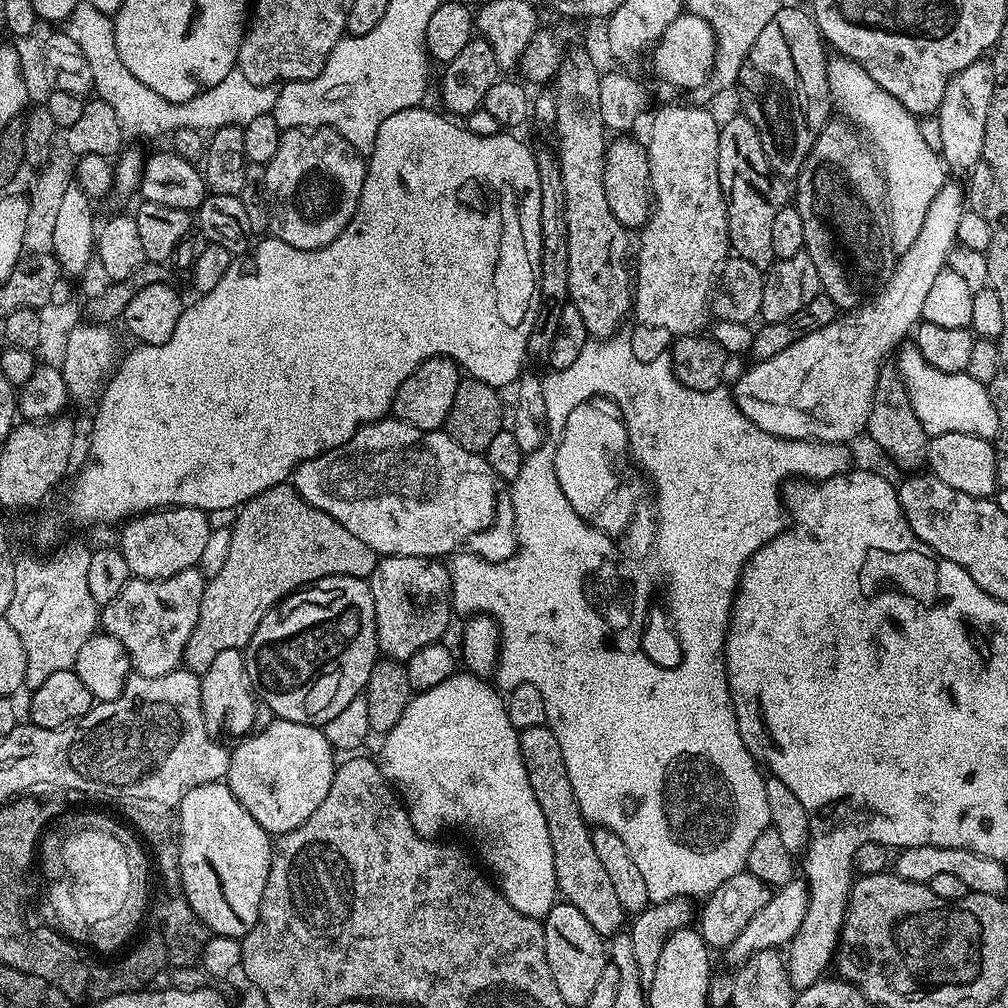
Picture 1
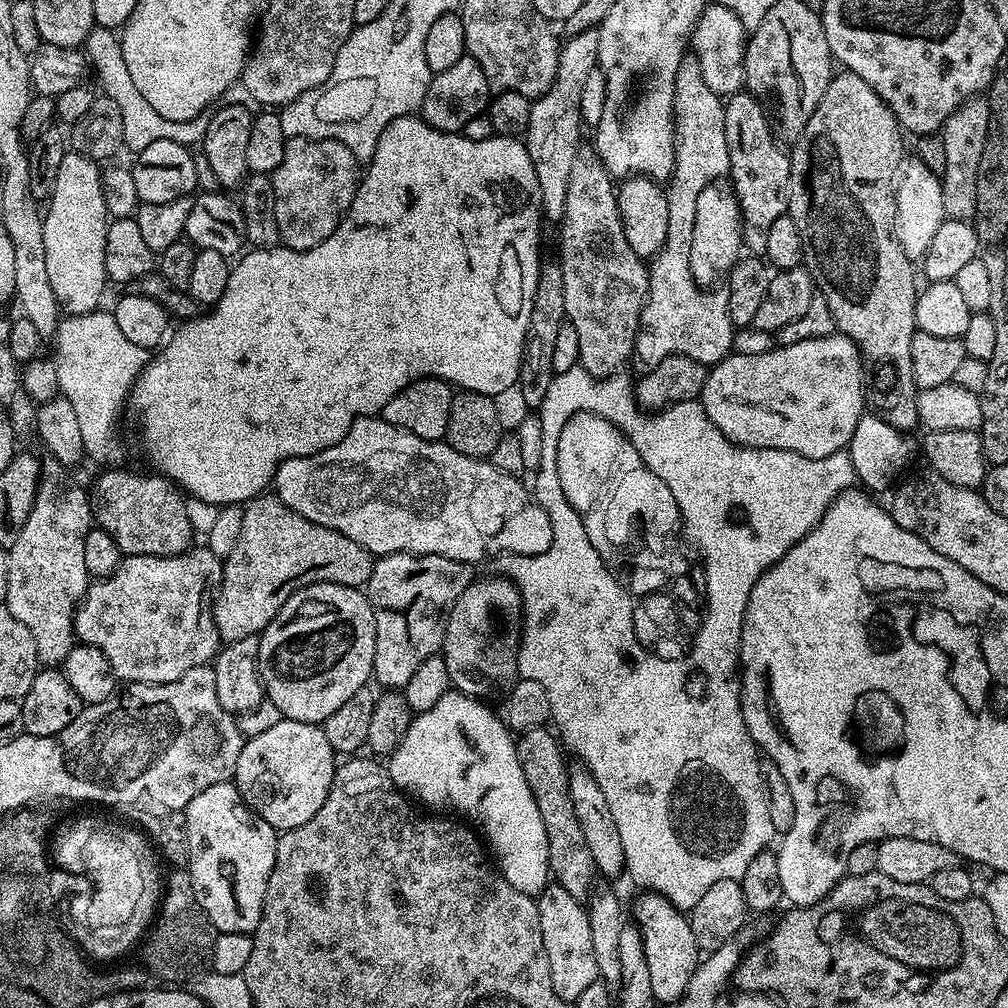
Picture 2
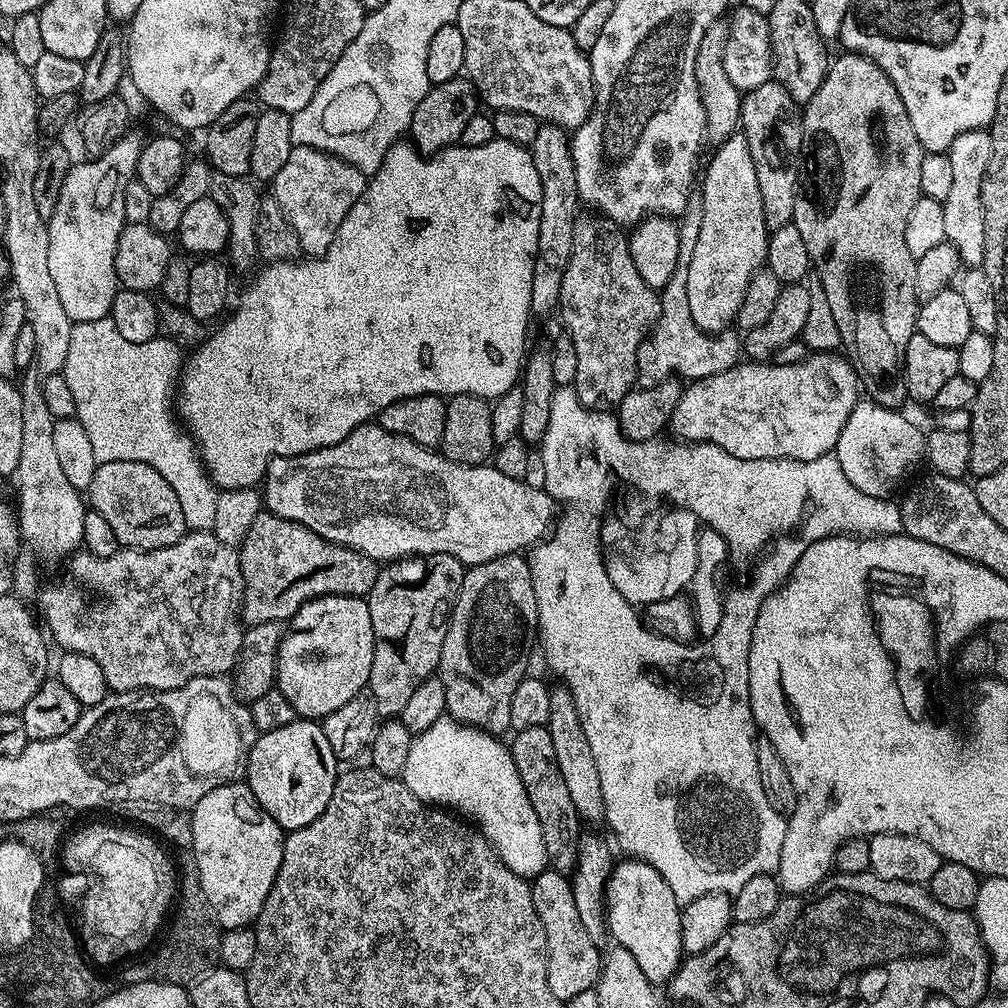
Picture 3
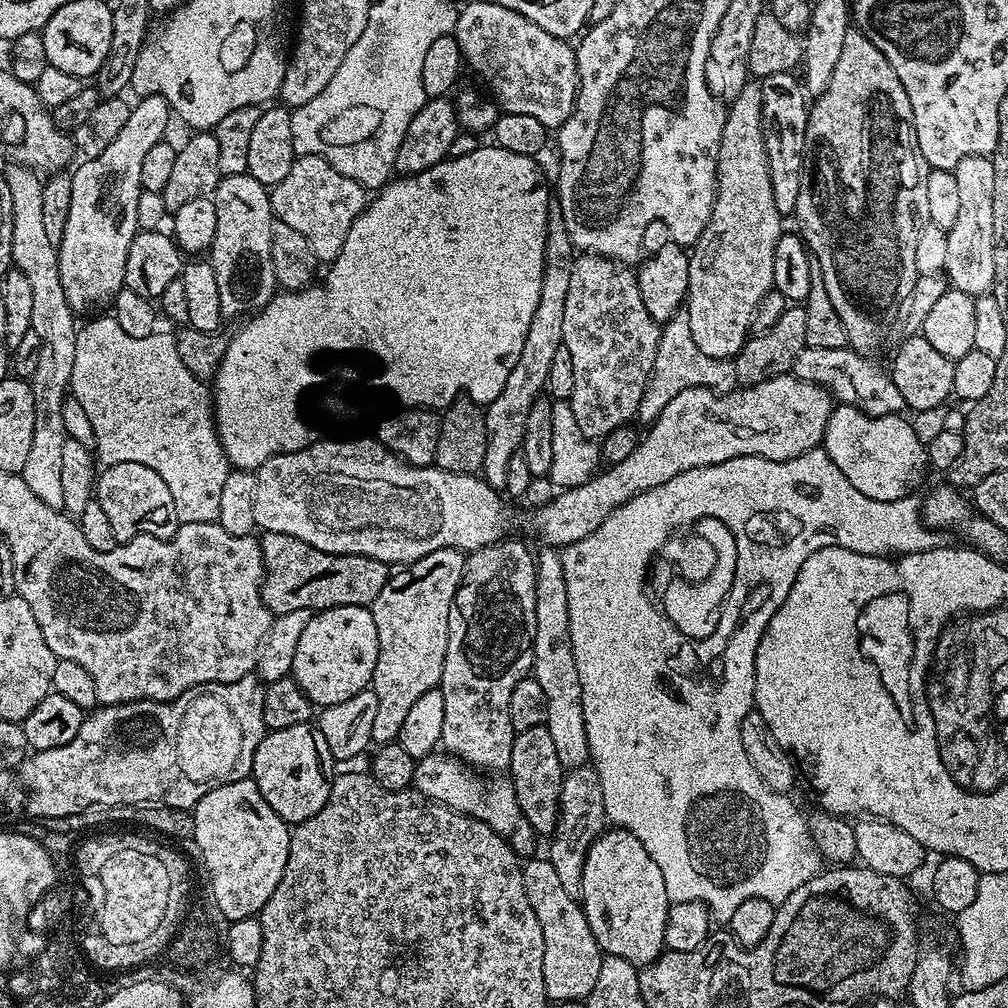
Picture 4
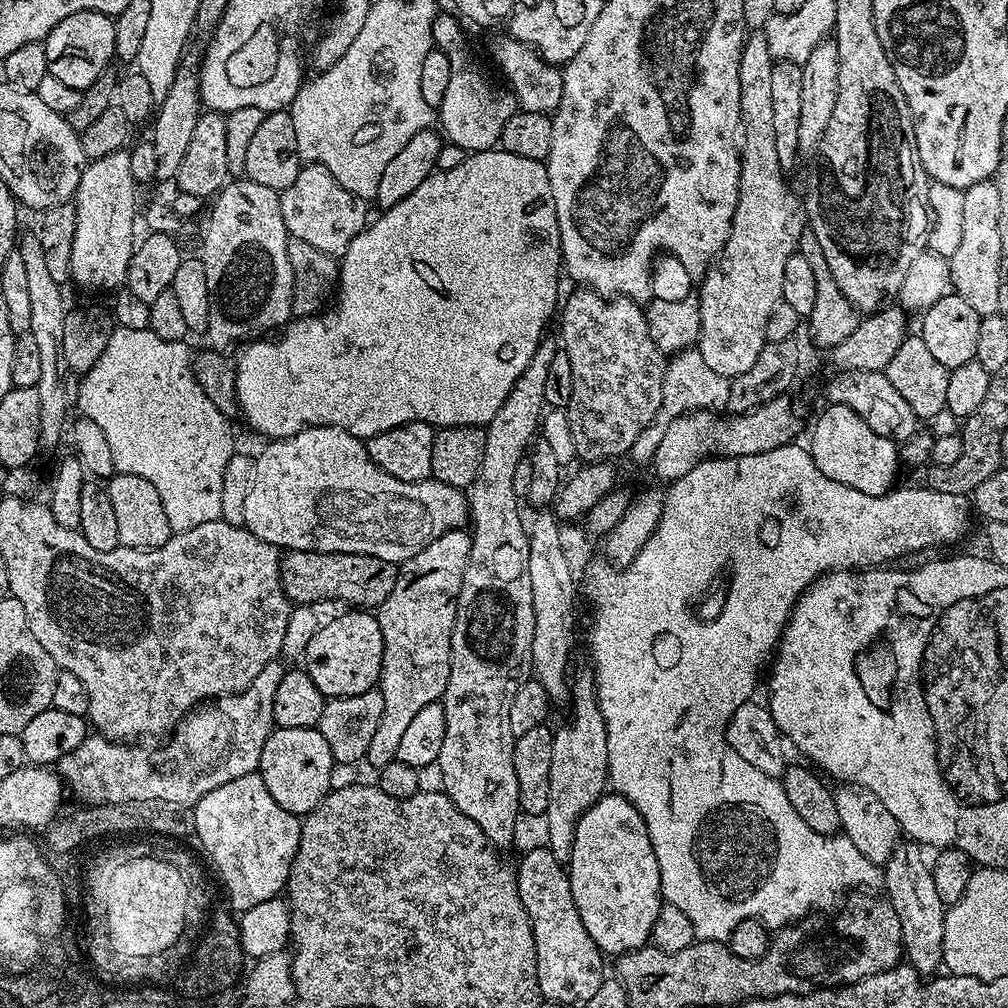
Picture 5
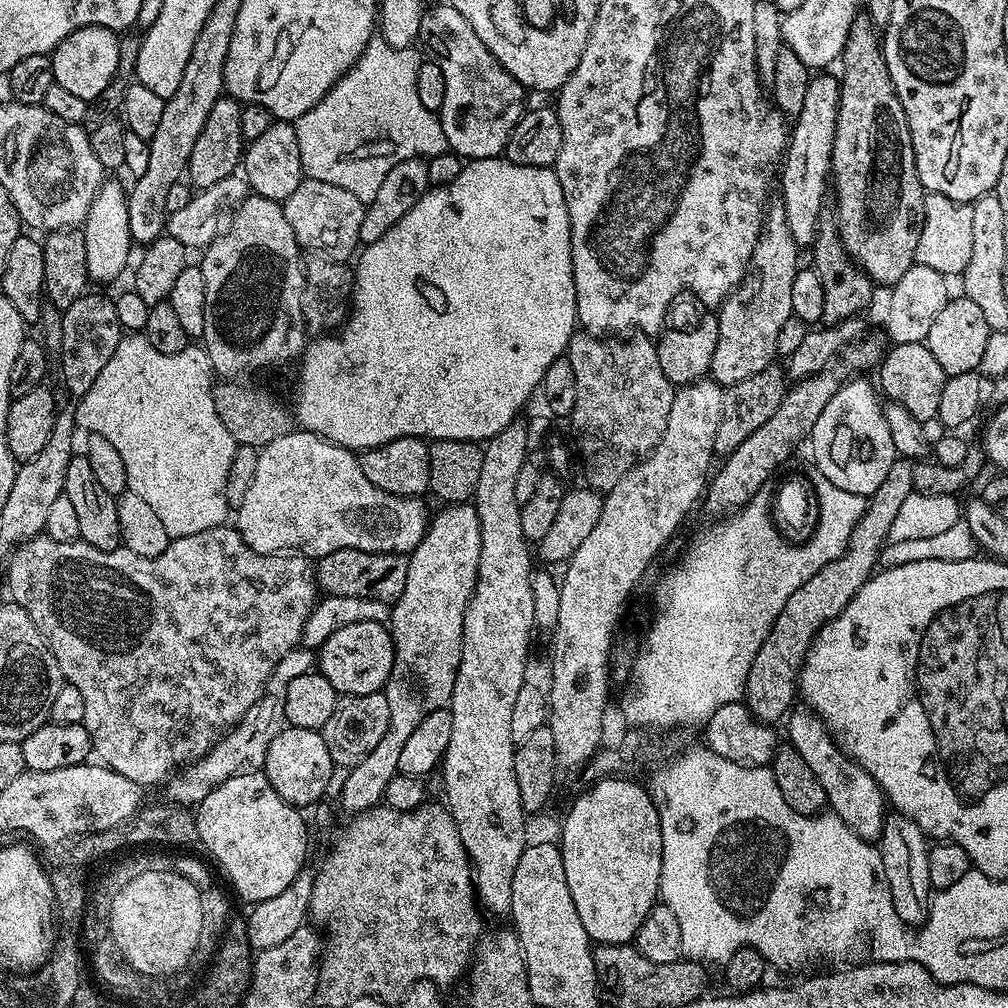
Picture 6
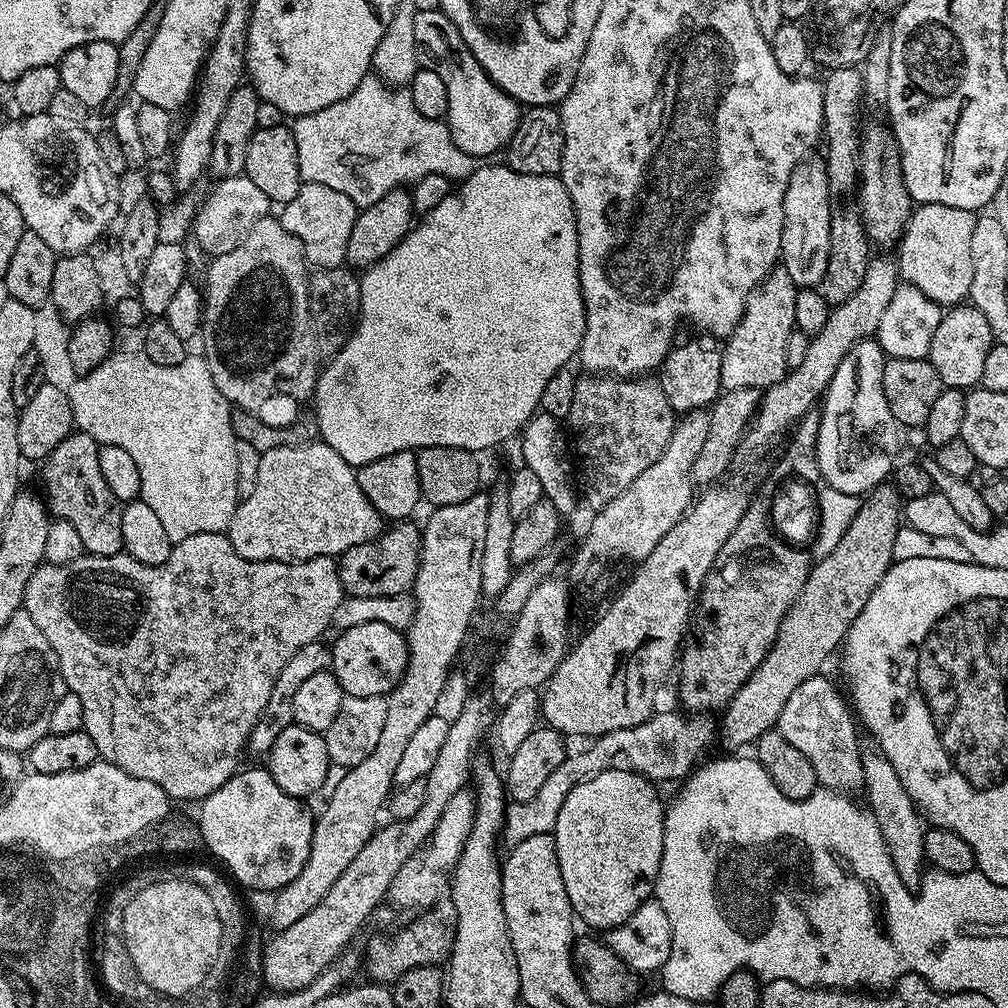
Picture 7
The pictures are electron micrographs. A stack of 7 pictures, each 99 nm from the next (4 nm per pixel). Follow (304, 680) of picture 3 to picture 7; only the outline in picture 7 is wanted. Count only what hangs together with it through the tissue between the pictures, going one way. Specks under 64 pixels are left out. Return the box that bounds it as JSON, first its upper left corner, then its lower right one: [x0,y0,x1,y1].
[330,622,408,698]

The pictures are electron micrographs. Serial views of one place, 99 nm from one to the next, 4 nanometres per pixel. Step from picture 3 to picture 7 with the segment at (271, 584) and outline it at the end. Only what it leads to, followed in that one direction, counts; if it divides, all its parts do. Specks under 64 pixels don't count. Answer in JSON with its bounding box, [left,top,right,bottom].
[338,522,421,598]

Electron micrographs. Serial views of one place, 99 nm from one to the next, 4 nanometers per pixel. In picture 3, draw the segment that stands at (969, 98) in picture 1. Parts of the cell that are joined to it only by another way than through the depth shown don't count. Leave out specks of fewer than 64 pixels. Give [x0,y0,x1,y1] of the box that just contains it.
[942,130,992,268]

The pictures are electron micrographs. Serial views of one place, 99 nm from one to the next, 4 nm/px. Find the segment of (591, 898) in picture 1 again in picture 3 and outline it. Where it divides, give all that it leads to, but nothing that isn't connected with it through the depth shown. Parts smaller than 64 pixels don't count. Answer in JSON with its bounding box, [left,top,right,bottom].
[510,726,582,873]

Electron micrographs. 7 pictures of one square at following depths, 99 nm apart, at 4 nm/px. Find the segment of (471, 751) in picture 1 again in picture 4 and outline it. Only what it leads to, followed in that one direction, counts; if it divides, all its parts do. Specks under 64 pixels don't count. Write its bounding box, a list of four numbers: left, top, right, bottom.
[414,750,538,854]

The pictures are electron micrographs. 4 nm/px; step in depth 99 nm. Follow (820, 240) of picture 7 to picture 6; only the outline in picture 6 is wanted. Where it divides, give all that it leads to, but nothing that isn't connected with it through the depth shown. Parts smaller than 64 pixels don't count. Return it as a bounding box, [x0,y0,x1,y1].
[778,74,840,246]

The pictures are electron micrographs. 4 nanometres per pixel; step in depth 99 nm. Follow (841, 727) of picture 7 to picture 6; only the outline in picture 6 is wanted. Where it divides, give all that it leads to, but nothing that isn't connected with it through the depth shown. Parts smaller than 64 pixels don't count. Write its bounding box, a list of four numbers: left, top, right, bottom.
[786,707,886,842]

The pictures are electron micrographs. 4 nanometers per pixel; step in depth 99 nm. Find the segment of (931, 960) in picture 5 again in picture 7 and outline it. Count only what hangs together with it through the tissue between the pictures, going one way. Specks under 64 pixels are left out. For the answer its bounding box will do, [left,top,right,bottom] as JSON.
[861,750,926,890]

